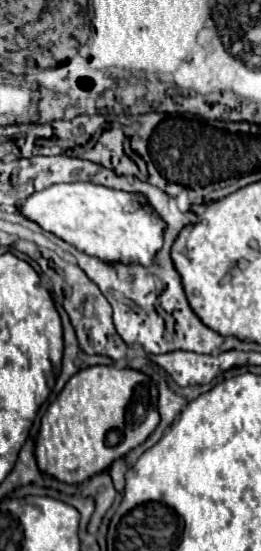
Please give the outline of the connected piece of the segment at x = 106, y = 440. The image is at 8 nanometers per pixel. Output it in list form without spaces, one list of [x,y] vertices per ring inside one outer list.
[[[114,365],[82,369],[66,383],[42,417],[36,441],[38,467],[58,481],[82,483],[144,443],[158,423],[158,387],[148,375]]]

